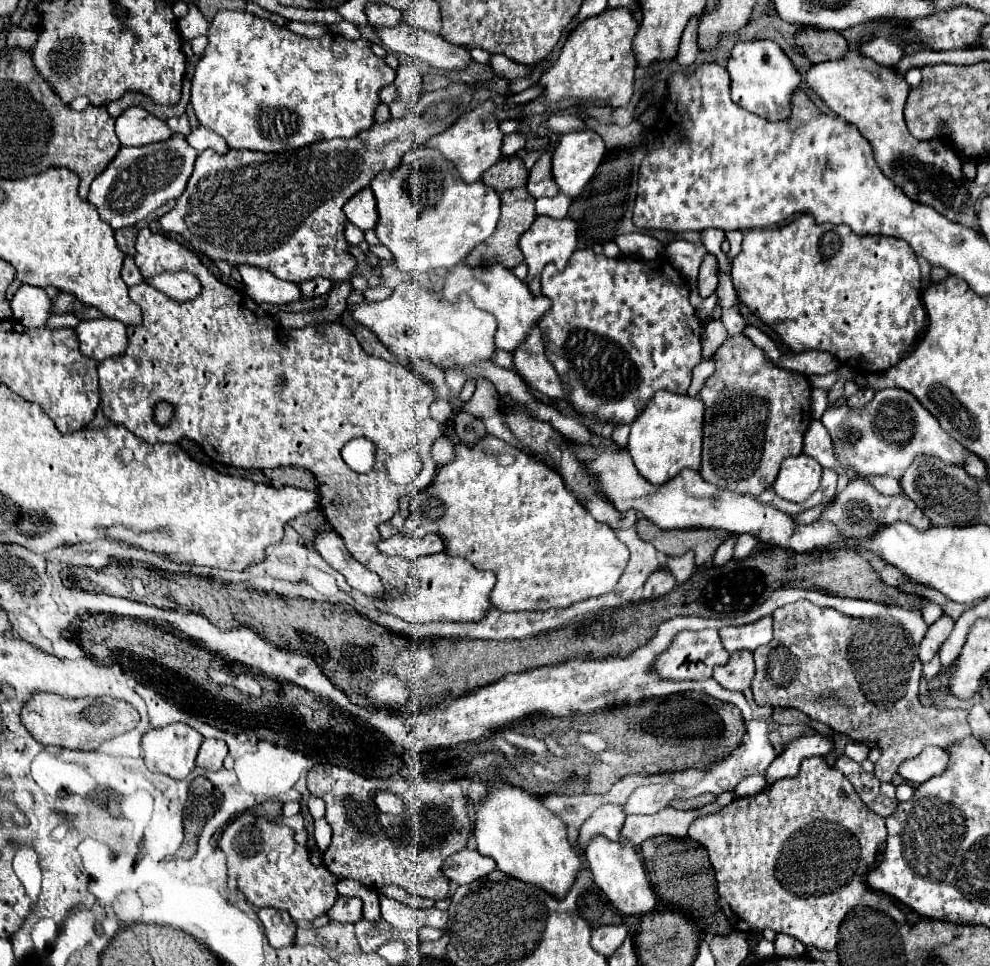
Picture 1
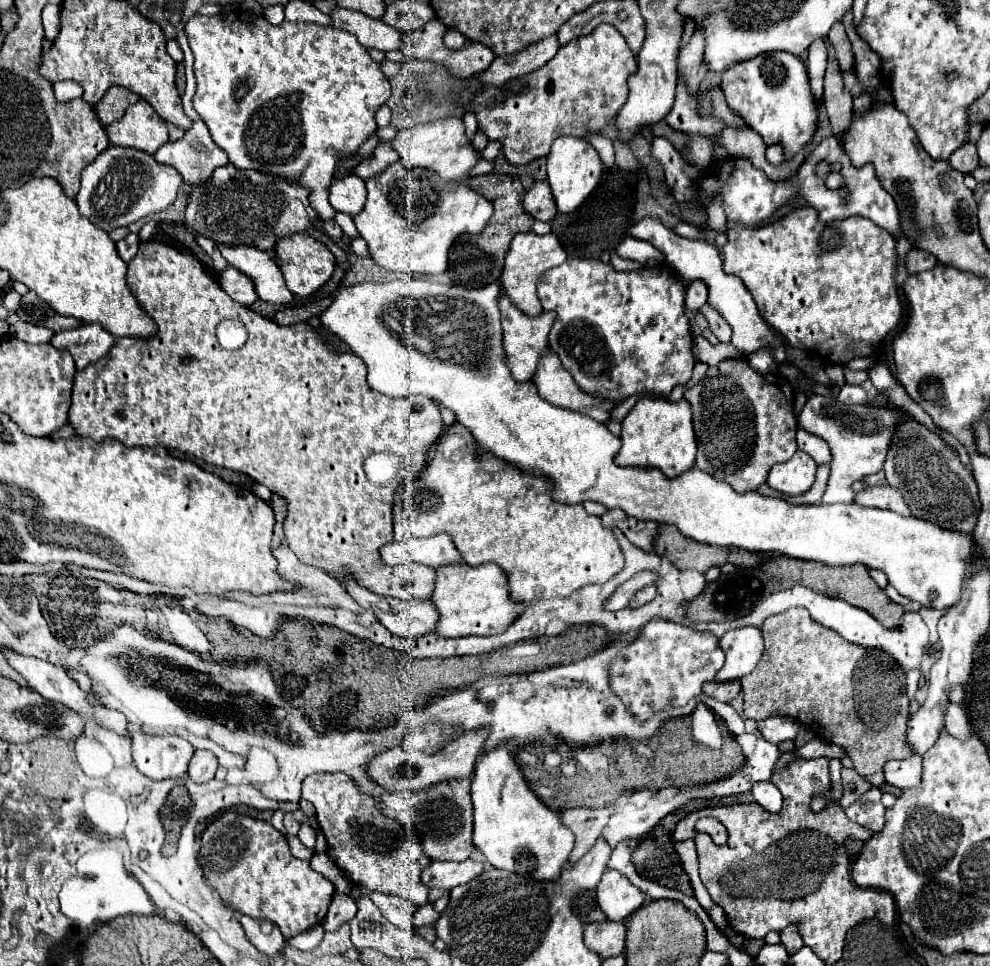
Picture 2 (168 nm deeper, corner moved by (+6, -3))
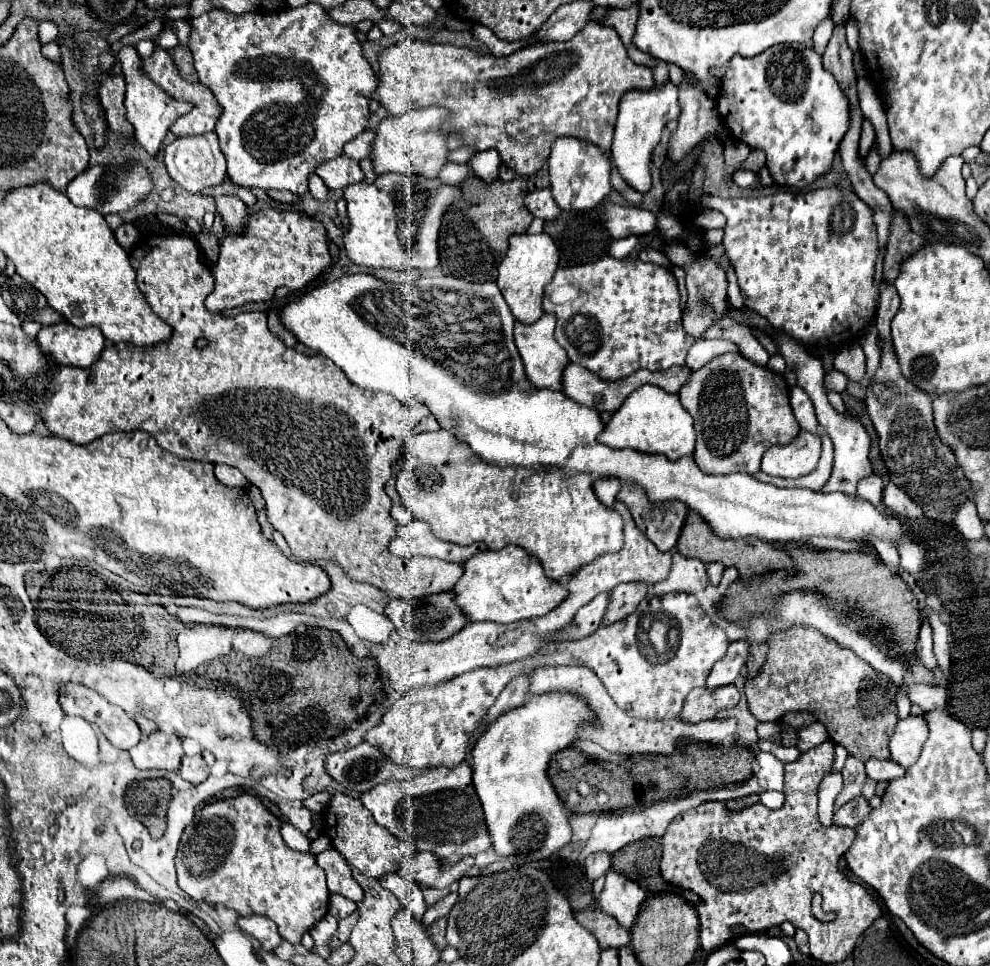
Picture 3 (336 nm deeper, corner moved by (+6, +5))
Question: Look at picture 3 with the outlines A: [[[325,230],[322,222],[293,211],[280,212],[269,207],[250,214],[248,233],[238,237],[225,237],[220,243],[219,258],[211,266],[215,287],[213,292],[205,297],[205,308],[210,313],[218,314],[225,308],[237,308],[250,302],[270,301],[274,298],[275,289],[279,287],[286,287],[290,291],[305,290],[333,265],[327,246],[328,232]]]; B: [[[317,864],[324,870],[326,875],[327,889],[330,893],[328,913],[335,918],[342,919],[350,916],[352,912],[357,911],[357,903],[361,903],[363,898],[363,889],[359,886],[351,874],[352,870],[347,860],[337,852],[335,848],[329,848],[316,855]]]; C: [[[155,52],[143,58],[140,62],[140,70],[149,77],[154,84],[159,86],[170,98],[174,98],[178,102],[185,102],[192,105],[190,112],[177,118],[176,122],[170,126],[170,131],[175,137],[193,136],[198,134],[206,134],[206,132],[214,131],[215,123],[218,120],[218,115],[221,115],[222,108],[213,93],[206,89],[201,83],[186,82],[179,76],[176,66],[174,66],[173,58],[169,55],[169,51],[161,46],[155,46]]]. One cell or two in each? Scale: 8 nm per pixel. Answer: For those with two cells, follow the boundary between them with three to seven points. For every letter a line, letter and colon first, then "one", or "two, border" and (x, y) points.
A: one
B: two, border (330, 893), (339, 893), (356, 903)
C: one

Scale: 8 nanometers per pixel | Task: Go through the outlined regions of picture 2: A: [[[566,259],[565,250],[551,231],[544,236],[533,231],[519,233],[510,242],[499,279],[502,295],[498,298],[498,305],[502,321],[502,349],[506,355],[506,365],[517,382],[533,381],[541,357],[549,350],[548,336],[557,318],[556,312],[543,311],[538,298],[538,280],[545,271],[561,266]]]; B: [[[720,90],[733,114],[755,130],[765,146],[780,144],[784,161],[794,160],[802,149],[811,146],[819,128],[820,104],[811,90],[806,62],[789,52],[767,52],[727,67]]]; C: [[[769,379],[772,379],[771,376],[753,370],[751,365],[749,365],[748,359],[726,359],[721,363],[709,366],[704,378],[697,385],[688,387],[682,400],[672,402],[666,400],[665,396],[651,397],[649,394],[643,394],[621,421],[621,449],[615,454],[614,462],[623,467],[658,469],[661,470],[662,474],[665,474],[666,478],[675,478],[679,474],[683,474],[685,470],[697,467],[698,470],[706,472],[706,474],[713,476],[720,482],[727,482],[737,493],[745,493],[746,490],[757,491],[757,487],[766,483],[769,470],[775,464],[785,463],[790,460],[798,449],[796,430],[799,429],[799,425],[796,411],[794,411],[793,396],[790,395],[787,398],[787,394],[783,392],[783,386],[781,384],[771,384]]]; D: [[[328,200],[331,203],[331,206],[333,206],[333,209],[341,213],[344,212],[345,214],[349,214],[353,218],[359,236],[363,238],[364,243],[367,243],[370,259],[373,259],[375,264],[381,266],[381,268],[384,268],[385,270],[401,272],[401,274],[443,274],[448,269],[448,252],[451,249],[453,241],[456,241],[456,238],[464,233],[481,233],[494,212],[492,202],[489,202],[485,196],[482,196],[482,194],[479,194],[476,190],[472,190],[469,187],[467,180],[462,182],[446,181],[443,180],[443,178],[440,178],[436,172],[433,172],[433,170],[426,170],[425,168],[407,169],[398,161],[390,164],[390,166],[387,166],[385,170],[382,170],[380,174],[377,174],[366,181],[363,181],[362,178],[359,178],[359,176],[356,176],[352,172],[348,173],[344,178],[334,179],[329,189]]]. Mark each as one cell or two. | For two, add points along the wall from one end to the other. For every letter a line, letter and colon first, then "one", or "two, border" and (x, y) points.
A: two, border (502, 295), (504, 294), (526, 315), (537, 315), (543, 311)
B: one
C: two, border (684, 398), (690, 406), (696, 441), (697, 449), (693, 463), (694, 466)
D: two, border (366, 181), (364, 203), (361, 209), (352, 217)

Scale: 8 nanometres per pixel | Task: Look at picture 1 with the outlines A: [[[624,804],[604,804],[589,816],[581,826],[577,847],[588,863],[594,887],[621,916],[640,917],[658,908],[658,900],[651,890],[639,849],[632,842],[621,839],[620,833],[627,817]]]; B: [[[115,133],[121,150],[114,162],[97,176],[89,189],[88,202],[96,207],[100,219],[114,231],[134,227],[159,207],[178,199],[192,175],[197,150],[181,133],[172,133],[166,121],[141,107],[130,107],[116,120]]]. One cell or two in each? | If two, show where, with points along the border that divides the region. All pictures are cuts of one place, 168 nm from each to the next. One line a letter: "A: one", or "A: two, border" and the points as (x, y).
A: two, border (620, 839), (609, 839), (602, 834), (595, 835), (582, 849)
B: two, border (172, 133), (168, 138), (157, 142), (138, 146), (121, 146)

